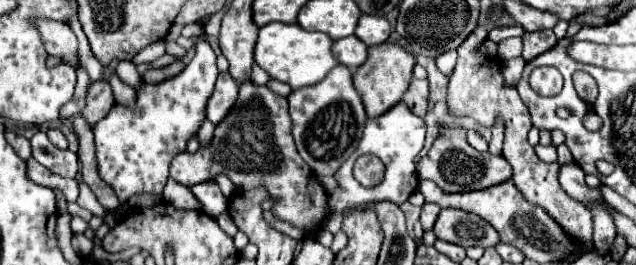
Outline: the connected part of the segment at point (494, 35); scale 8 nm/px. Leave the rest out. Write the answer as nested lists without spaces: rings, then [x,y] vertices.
[[[498,25],[494,27],[490,33],[488,33],[488,39],[494,41],[494,43],[500,43],[508,37],[514,37],[514,35],[522,35],[524,29],[522,27],[512,27],[512,25]]]

